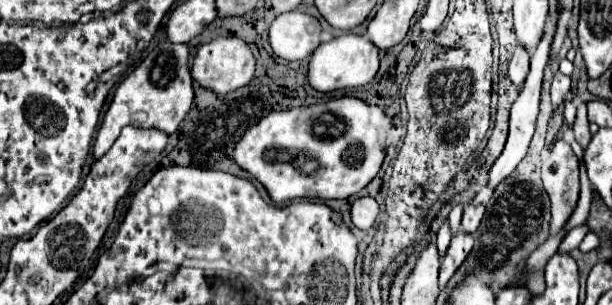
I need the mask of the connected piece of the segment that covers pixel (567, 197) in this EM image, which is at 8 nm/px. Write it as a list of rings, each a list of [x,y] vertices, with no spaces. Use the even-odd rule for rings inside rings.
[[[556,140],[544,166],[542,182],[552,200],[552,234],[556,234],[576,208],[580,180],[578,180],[578,160],[568,142]]]

